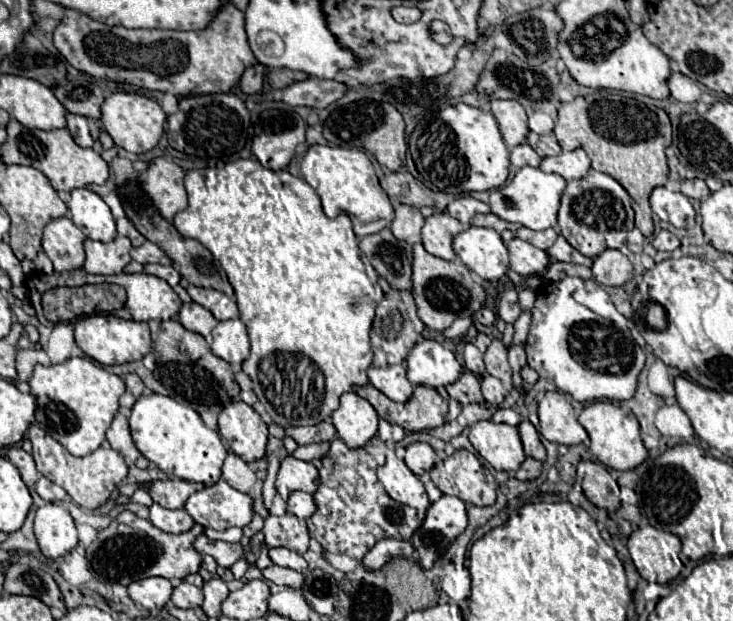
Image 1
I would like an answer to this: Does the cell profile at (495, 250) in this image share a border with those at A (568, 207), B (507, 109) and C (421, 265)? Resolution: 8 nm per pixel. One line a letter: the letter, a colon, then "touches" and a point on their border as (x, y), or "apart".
A: apart
B: apart
C: touches (470, 269)

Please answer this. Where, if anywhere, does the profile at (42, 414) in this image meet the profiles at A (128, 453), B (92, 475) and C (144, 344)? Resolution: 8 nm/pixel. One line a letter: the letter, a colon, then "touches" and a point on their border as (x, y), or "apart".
A: touches (108, 428)
B: touches (63, 445)
C: touches (93, 360)

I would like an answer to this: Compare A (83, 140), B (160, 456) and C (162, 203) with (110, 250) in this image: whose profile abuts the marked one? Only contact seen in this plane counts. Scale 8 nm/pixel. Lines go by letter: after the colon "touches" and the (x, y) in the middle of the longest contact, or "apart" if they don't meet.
A: apart
B: apart
C: apart

